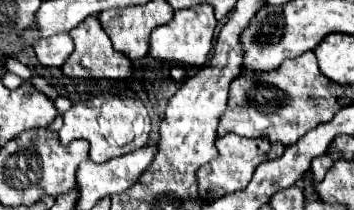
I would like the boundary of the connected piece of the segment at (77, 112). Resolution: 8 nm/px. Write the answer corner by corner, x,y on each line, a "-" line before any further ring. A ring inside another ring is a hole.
103,94
103,96
95,96
83,104
71,106
65,116
63,116
65,124
59,130
59,138
61,144
69,144
71,140
87,140
89,142
89,160
101,164
107,162
111,158
129,154
141,146
147,144
149,138
149,130
151,130
151,122
149,122
149,114
147,108
143,106
141,100
135,98
123,98
123,96
115,96
115,94

